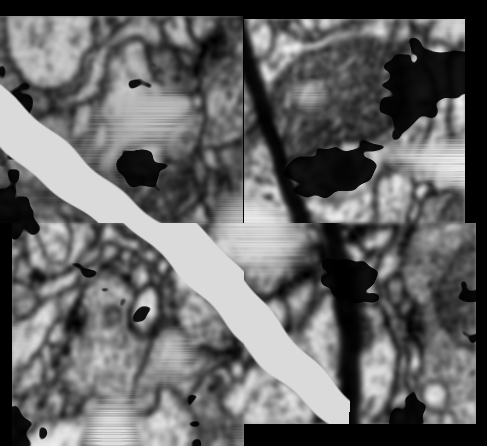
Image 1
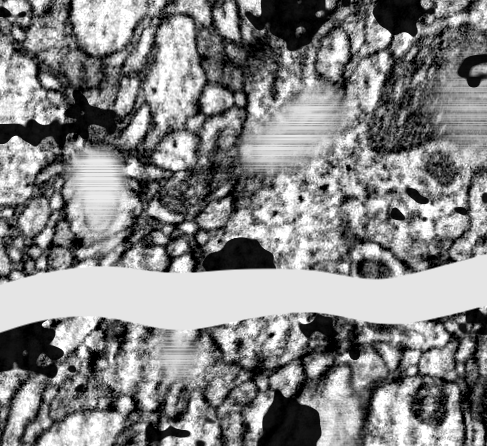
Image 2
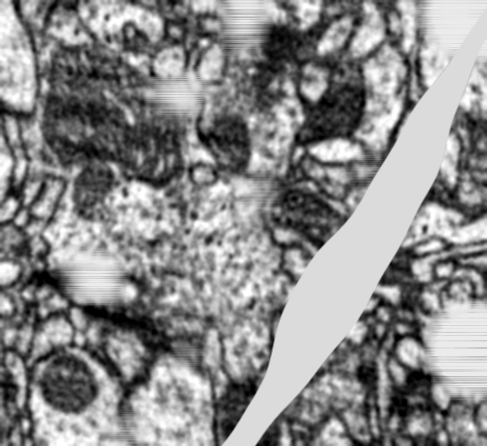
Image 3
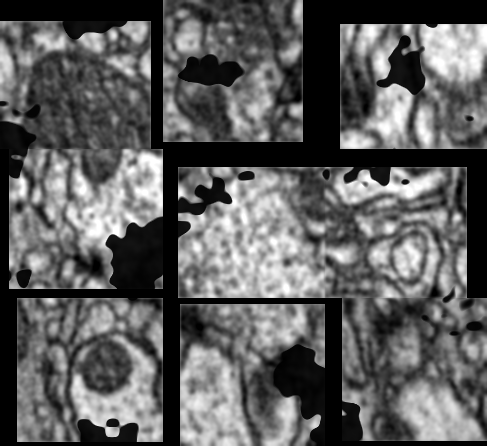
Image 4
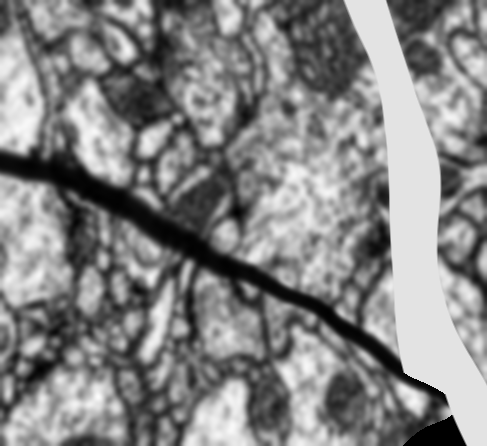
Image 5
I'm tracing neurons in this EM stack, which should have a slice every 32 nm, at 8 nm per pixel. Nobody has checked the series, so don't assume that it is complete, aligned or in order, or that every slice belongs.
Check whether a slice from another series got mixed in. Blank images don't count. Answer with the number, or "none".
none

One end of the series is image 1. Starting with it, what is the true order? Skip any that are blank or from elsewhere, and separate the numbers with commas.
1, 2, 5, 4, 3

